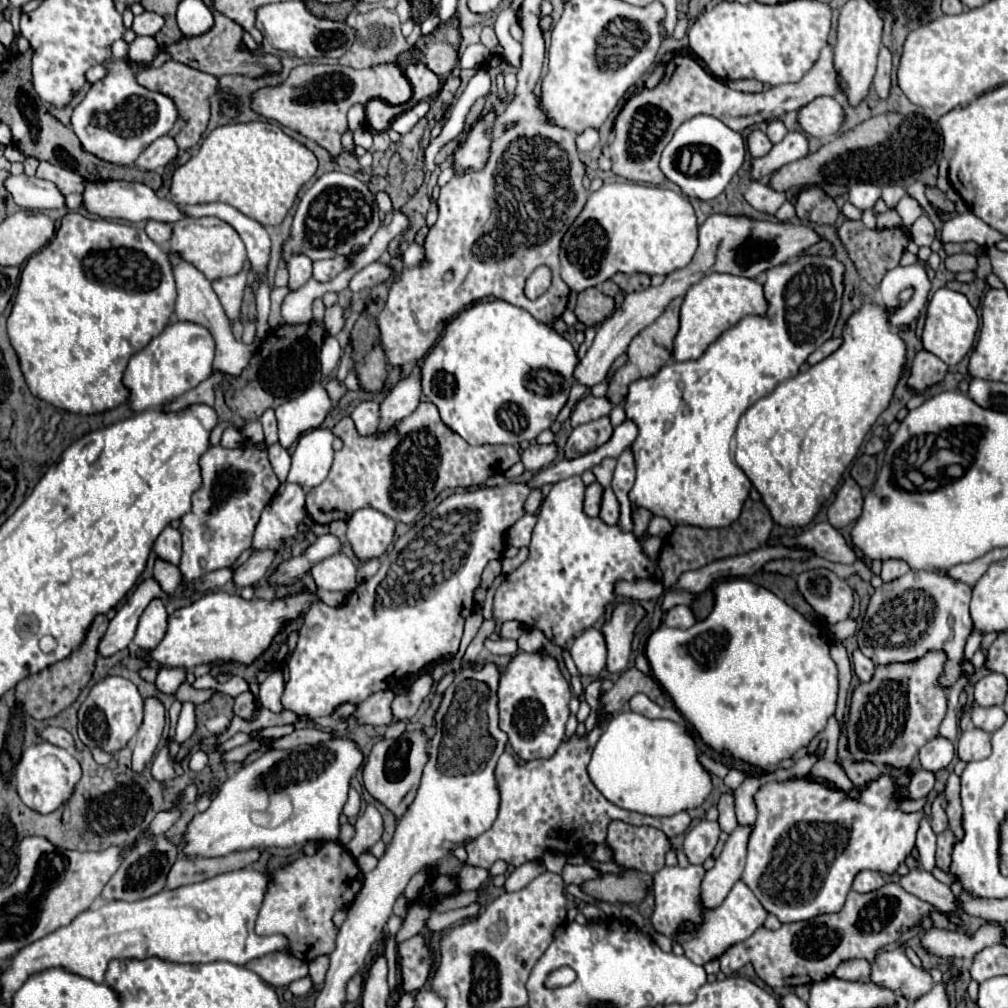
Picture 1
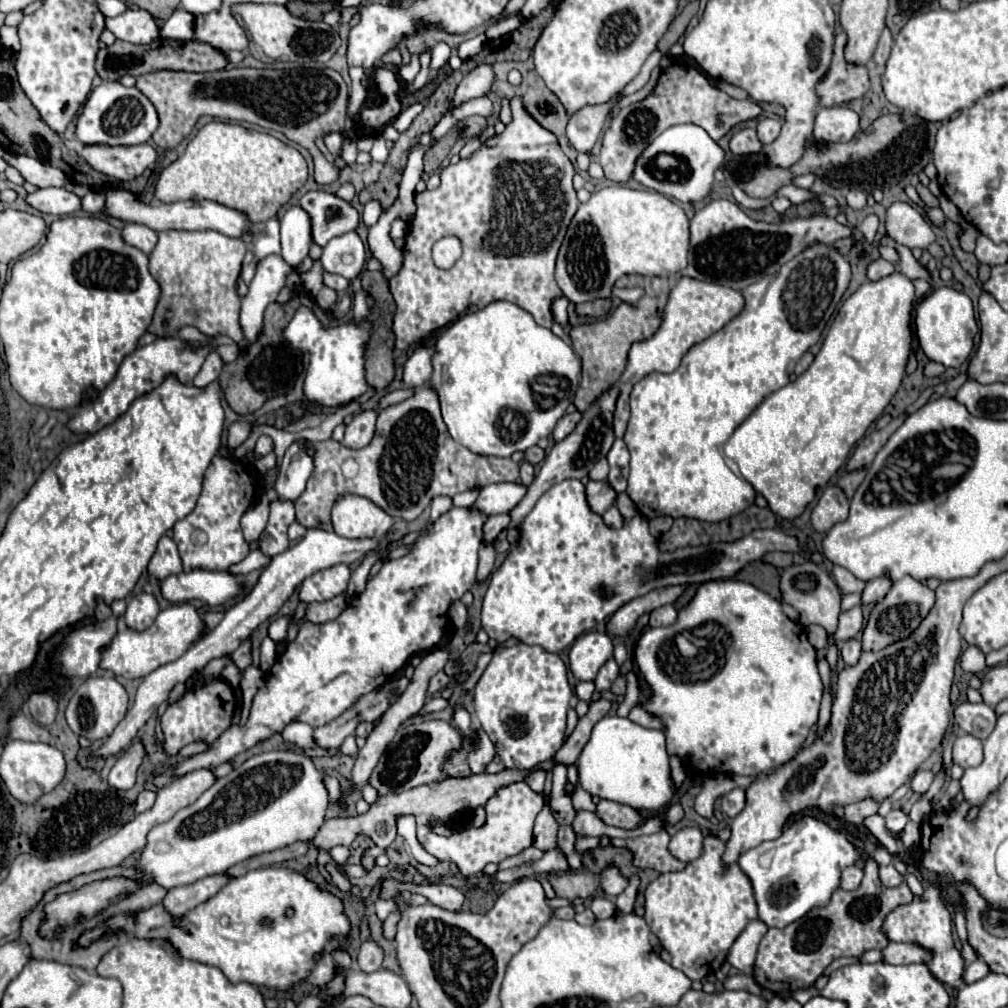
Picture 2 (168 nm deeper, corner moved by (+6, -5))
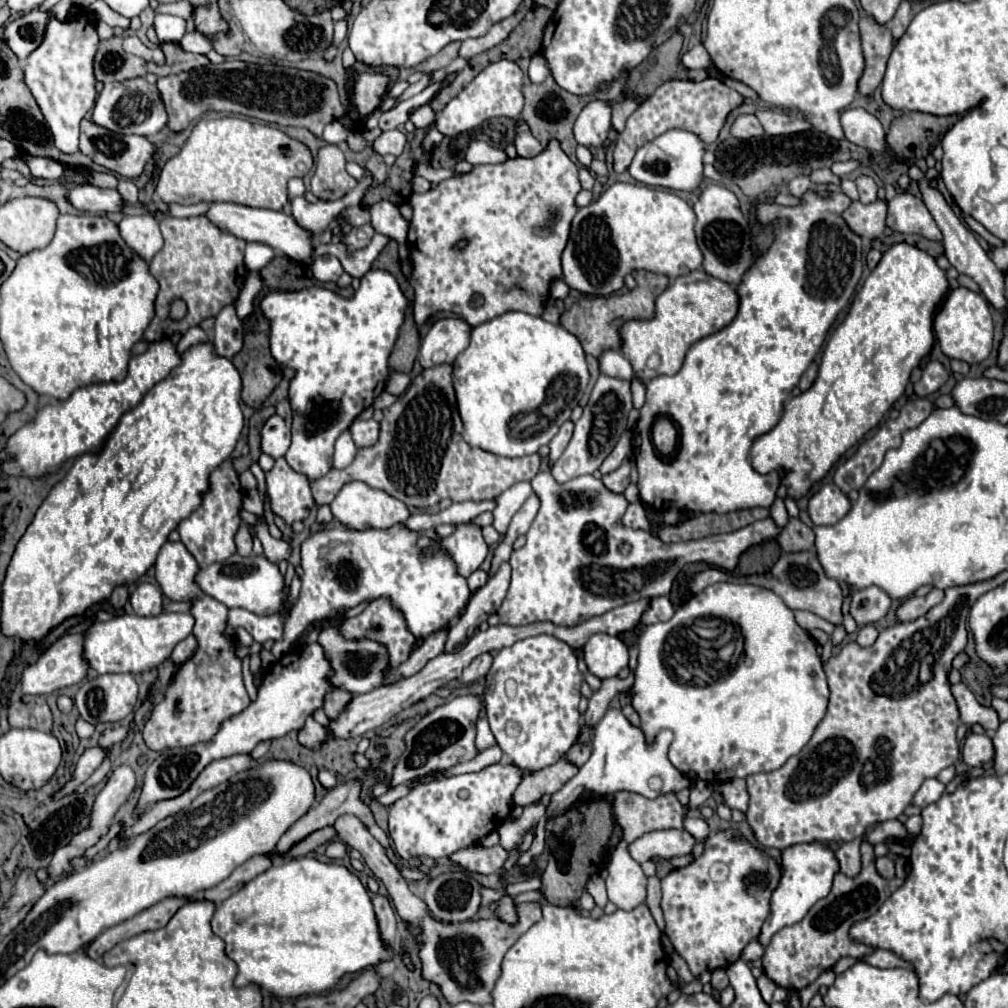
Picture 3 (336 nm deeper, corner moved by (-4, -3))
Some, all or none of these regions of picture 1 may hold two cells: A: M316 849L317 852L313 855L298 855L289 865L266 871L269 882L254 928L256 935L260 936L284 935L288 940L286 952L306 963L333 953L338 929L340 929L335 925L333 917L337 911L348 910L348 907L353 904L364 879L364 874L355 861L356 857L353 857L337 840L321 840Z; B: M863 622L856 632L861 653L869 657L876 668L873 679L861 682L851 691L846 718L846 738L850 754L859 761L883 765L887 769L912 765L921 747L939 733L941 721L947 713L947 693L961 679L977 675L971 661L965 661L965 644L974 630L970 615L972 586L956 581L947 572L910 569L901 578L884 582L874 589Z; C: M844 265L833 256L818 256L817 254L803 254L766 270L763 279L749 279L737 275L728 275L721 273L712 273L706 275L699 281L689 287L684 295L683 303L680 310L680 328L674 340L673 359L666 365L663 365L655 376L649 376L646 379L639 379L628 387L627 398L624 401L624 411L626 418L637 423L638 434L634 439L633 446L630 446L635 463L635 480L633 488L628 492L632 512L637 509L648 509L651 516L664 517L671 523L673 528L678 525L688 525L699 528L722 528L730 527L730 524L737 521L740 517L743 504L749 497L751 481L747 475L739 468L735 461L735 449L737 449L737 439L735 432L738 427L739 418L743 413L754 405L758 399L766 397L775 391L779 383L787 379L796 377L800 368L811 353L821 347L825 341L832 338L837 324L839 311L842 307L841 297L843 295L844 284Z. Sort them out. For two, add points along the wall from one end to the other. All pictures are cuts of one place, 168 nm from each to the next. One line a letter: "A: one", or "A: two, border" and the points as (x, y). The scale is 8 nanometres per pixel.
A: one
B: two, border (876, 666), (911, 662), (927, 652), (941, 651), (945, 660), (937, 683), (947, 692)
C: two, border (763, 281), (763, 294), (768, 303), (763, 315), (744, 316), (694, 360), (673, 359)

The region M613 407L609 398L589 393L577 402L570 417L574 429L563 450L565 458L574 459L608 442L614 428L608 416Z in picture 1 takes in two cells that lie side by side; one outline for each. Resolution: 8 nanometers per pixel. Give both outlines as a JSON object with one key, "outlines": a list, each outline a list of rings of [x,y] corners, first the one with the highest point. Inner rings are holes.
{"outlines":[[[[585,394],[575,405],[570,422],[573,428],[595,421],[600,417],[608,416],[613,409],[613,403],[609,402],[609,398],[596,397],[595,395]]],[[[609,416],[600,417],[595,421],[589,421],[575,427],[567,439],[564,447],[564,457],[574,459],[584,453],[589,453],[604,445],[613,434],[614,425],[610,422]]]]}

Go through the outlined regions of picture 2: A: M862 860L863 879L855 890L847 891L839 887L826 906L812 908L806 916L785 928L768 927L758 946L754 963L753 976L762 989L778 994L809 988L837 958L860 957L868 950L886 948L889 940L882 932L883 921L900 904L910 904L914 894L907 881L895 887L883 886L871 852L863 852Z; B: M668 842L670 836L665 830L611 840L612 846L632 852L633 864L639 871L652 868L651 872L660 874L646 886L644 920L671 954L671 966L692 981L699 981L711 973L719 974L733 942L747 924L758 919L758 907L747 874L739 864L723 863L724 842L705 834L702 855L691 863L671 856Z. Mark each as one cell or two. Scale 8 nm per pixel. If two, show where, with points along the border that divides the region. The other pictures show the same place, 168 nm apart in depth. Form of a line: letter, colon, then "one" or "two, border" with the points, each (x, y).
A: one
B: two, border (686, 863), (680, 870), (659, 873)

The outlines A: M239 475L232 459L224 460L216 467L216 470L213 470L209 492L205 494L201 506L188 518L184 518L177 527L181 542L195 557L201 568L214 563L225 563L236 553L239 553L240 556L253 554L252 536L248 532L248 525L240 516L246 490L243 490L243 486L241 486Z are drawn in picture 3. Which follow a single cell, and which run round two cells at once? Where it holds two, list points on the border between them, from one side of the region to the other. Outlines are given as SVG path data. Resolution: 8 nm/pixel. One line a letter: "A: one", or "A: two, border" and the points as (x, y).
A: two, border (243, 523), (234, 537), (237, 552)

